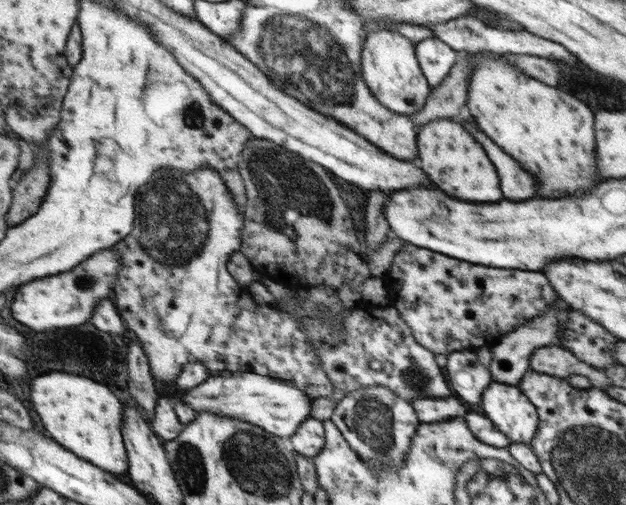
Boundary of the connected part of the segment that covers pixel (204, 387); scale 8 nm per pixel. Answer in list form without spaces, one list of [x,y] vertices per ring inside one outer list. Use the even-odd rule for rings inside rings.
[[[225,370],[211,375],[205,383],[193,389],[162,385],[157,391],[160,396],[167,395],[169,398],[181,396],[197,413],[209,410],[213,414],[254,423],[279,438],[290,438],[301,423],[310,417],[310,399],[291,380],[275,379],[253,372],[233,373]]]

